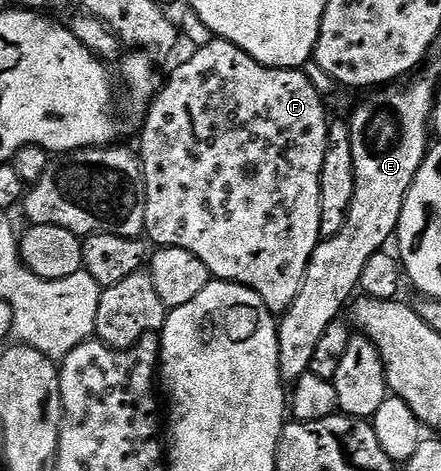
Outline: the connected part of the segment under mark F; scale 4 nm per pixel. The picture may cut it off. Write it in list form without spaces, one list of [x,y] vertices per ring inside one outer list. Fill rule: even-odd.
[[[219,38],[209,39],[209,44],[204,44],[189,60],[184,60],[172,73],[168,76],[168,81],[159,85],[158,91],[152,97],[147,105],[148,117],[144,120],[144,129],[140,132],[140,148],[138,147],[138,155],[140,164],[144,167],[144,185],[146,186],[146,222],[144,223],[144,232],[147,239],[153,245],[161,248],[181,248],[182,250],[190,250],[190,254],[194,254],[198,258],[202,258],[202,262],[206,262],[209,277],[217,280],[228,280],[231,284],[245,284],[250,290],[254,290],[262,298],[262,302],[266,302],[266,306],[274,314],[283,314],[288,307],[294,302],[294,298],[298,298],[298,290],[302,290],[302,282],[304,275],[308,269],[310,258],[314,254],[314,250],[319,246],[322,239],[320,235],[320,223],[322,222],[322,206],[320,205],[320,175],[322,174],[322,162],[326,162],[326,146],[328,145],[328,125],[330,123],[330,115],[324,109],[324,100],[320,97],[318,89],[312,85],[312,80],[307,76],[307,71],[297,70],[295,68],[268,68],[264,64],[259,64],[250,54],[246,54],[238,46],[234,46],[228,40]]]

